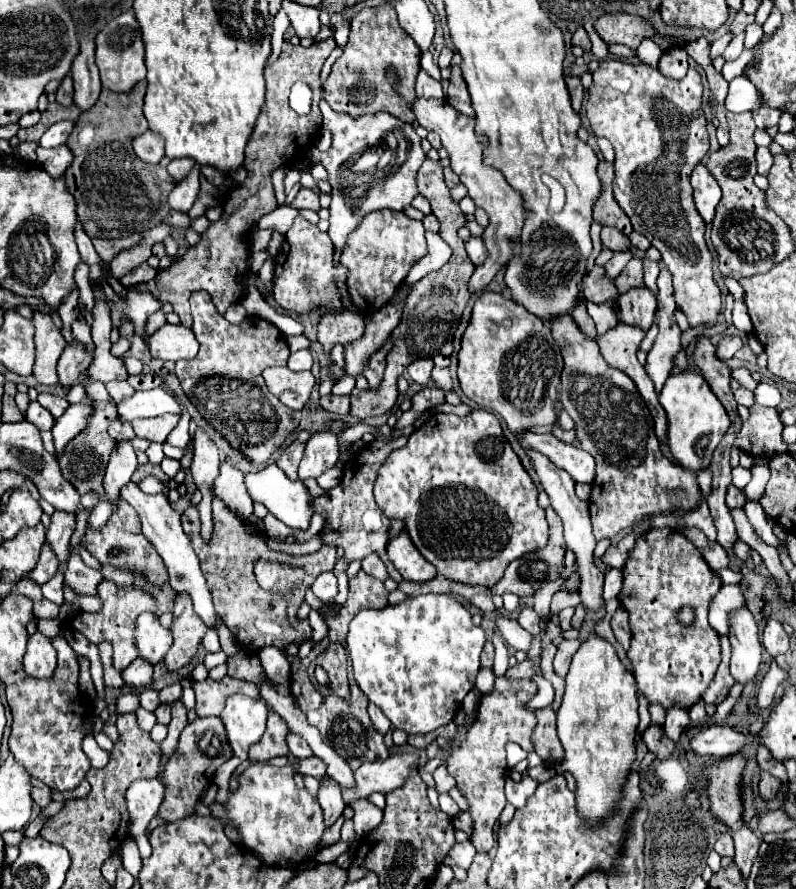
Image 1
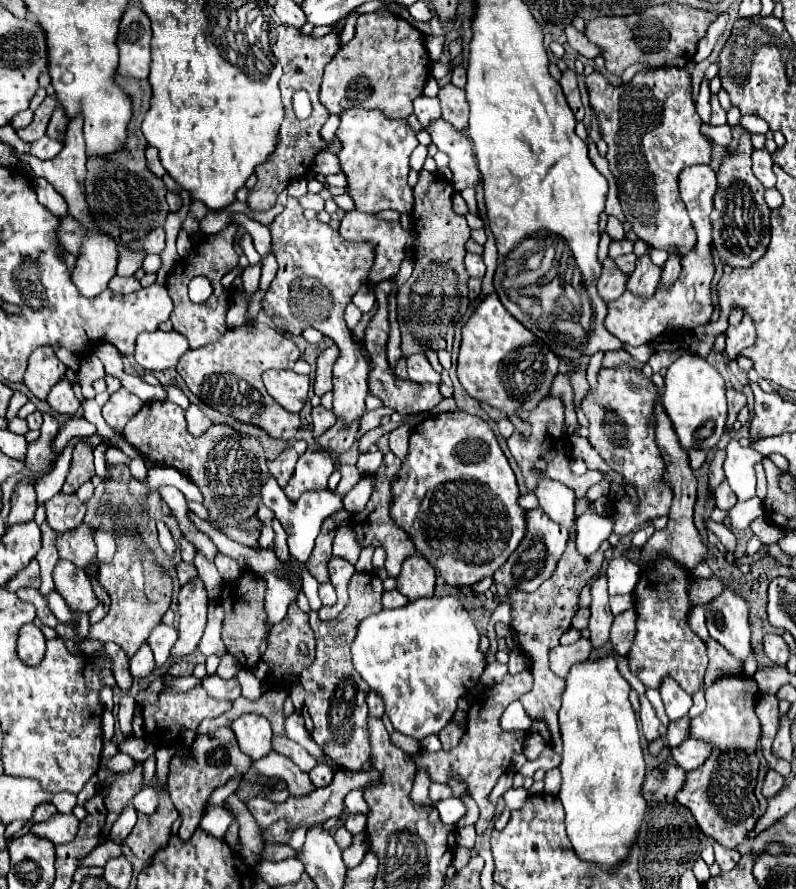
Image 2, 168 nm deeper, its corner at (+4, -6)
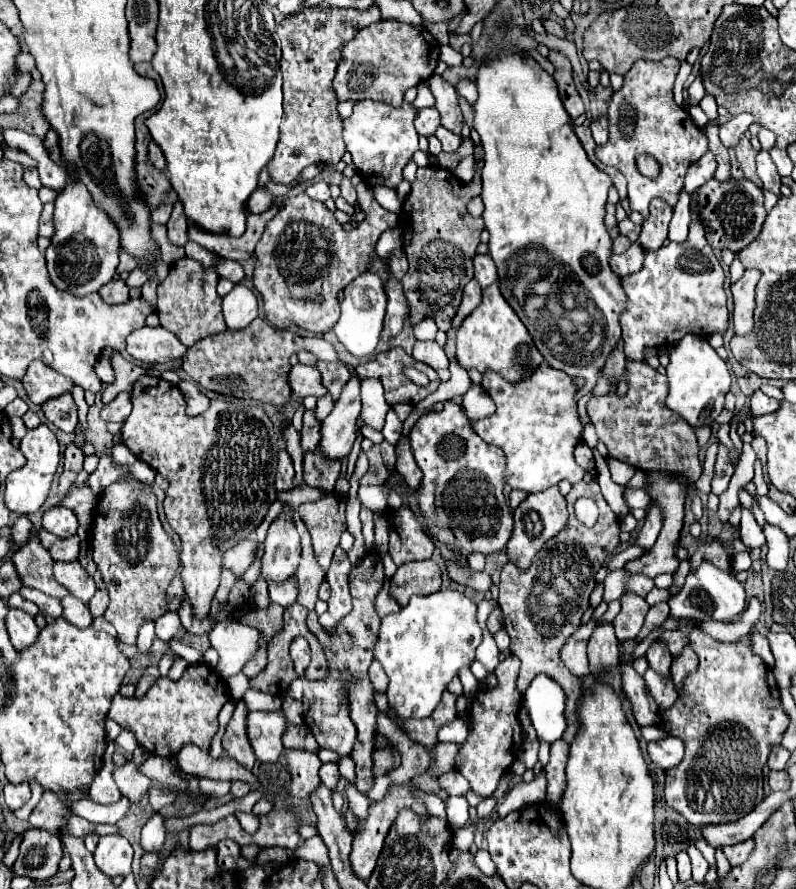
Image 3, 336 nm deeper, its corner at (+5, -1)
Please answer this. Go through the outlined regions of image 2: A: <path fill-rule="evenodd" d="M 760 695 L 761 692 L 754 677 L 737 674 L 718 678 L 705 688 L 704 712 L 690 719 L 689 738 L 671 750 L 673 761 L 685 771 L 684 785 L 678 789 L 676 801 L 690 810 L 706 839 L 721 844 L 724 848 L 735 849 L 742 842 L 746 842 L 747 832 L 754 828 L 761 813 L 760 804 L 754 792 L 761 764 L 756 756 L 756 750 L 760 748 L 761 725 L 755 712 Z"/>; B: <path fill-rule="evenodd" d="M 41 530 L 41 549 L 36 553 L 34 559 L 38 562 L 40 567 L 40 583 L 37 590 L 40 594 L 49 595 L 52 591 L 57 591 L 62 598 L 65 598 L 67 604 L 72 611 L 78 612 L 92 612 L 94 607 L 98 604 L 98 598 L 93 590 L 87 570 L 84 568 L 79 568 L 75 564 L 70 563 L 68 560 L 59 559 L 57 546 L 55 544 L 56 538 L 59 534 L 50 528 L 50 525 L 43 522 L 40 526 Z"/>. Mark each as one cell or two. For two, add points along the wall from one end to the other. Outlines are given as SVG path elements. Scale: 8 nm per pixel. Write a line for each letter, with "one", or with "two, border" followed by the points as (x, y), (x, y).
A: two, border (689, 737), (707, 742), (710, 745), (710, 752), (701, 764), (685, 771)
B: two, border (59, 559), (52, 571), (52, 581), (55, 590)

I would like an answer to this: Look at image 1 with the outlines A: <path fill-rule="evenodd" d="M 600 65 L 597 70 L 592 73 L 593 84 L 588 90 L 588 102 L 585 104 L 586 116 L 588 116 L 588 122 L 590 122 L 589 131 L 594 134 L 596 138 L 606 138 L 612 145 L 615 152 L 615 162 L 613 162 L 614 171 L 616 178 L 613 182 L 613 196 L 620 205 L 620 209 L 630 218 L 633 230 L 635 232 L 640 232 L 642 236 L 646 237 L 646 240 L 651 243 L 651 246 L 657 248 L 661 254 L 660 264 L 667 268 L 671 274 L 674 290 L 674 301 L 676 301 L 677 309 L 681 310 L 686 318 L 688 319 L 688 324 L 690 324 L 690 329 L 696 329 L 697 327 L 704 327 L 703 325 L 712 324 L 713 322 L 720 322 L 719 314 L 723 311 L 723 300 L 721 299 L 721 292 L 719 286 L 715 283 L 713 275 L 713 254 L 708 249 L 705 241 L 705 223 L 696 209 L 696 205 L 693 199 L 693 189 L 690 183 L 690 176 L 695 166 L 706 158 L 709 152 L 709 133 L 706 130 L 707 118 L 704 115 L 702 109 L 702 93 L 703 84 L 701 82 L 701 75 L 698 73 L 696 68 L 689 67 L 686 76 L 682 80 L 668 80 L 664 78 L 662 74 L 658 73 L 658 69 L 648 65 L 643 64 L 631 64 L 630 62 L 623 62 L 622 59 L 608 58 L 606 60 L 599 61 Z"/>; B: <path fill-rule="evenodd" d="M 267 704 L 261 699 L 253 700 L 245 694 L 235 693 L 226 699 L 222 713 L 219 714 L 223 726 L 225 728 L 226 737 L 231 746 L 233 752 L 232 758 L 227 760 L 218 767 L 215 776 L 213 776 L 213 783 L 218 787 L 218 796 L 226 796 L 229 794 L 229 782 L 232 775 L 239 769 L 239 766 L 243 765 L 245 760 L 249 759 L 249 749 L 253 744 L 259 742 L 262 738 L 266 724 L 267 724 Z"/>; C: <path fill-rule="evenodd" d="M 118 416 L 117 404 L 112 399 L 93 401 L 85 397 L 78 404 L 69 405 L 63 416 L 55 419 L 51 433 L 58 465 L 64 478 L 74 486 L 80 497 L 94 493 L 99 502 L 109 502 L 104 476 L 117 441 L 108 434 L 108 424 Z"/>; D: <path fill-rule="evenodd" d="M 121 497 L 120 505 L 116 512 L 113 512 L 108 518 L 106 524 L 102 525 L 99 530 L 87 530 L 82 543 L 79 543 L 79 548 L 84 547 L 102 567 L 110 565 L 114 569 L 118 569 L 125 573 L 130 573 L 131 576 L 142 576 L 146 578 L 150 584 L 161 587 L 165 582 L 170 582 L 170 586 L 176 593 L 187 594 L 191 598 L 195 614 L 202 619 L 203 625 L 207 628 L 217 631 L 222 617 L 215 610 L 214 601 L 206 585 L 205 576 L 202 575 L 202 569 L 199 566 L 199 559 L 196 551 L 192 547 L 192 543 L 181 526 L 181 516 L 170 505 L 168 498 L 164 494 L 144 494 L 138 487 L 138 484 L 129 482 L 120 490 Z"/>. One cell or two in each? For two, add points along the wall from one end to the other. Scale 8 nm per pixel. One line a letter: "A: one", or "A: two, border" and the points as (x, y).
A: one
B: one
C: two, border (93, 401), (90, 404), (91, 412), (86, 425), (57, 455)
D: two, border (121, 499), (123, 498), (137, 514), (141, 531), (161, 557), (169, 580)

